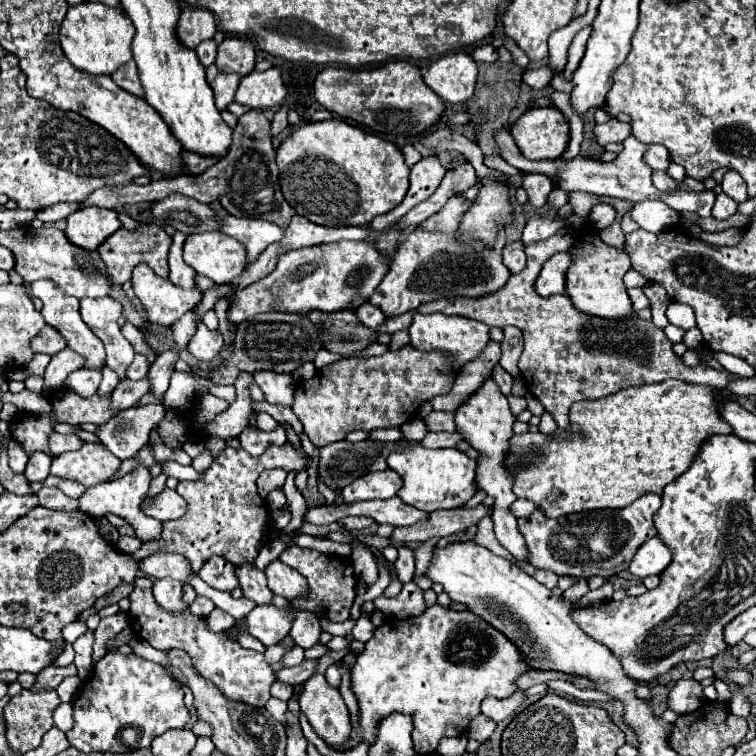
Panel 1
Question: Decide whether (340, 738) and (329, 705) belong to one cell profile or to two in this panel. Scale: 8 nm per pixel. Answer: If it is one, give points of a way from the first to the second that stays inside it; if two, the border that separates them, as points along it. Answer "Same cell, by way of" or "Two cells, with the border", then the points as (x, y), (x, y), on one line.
Same cell, by way of (342, 734)

